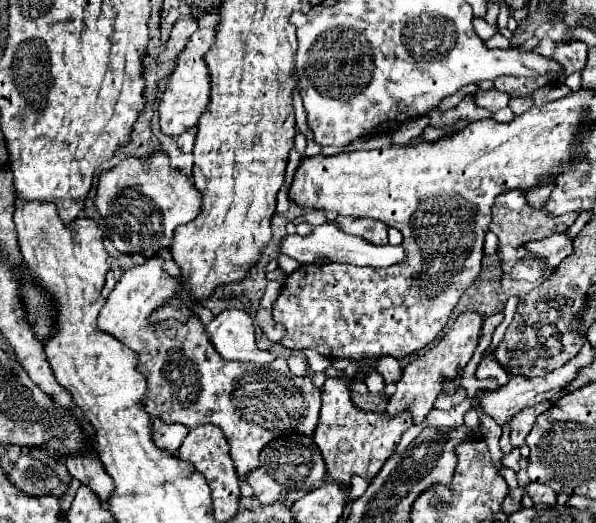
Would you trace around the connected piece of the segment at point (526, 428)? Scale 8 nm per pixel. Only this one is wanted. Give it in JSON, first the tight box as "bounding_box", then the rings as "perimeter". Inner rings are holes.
{"bounding_box":[510,401,550,447],"perimeter":[[[544,401],[544,403],[536,403],[536,405],[532,405],[532,407],[522,409],[522,411],[510,421],[510,427],[512,427],[510,441],[512,441],[512,445],[516,445],[516,447],[524,445],[524,439],[526,439],[526,435],[530,433],[530,429],[532,429],[536,417],[538,417],[542,411],[546,411],[548,407],[550,407],[548,401]]]}

